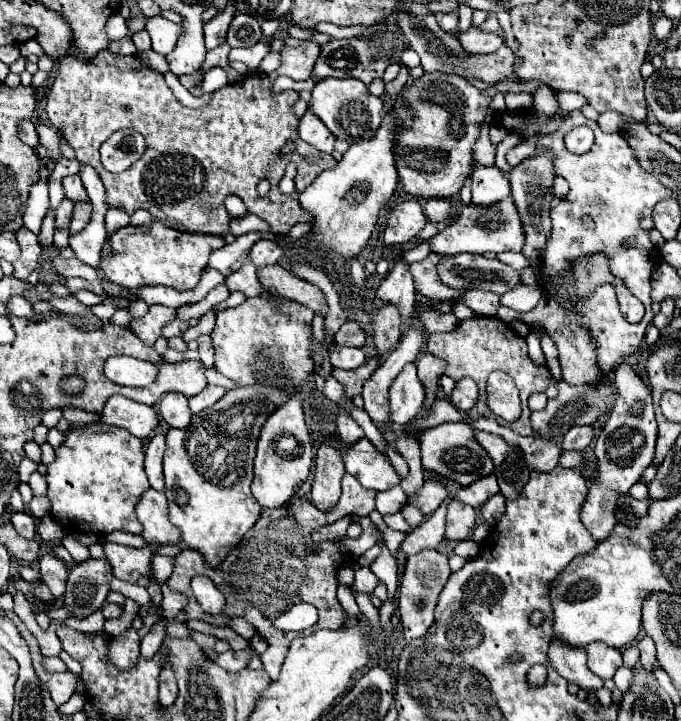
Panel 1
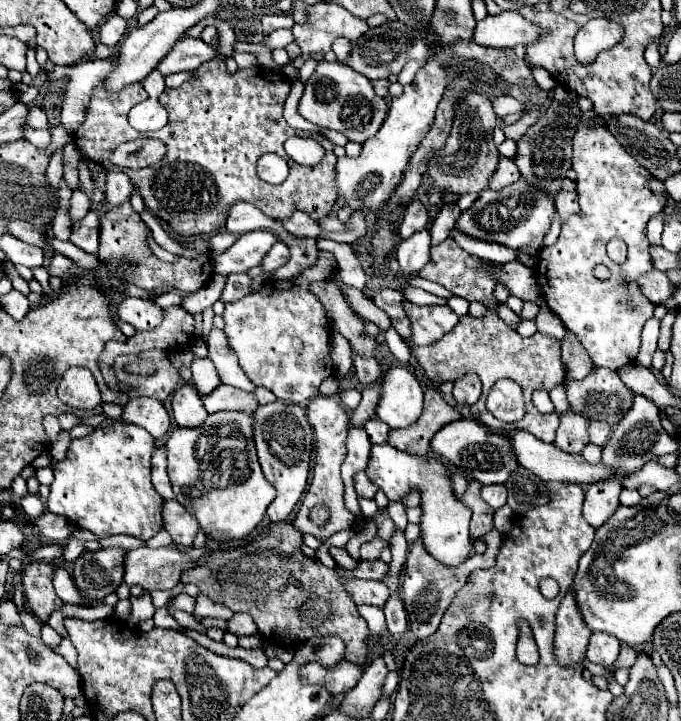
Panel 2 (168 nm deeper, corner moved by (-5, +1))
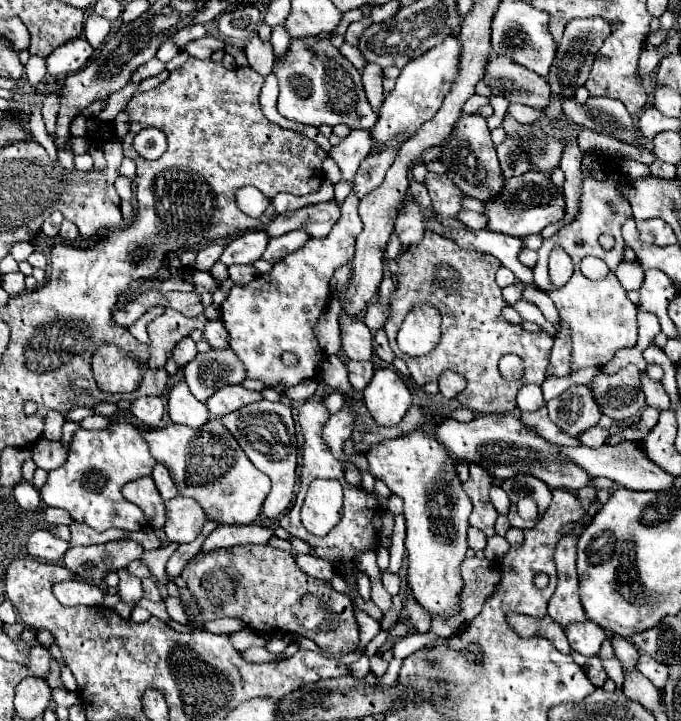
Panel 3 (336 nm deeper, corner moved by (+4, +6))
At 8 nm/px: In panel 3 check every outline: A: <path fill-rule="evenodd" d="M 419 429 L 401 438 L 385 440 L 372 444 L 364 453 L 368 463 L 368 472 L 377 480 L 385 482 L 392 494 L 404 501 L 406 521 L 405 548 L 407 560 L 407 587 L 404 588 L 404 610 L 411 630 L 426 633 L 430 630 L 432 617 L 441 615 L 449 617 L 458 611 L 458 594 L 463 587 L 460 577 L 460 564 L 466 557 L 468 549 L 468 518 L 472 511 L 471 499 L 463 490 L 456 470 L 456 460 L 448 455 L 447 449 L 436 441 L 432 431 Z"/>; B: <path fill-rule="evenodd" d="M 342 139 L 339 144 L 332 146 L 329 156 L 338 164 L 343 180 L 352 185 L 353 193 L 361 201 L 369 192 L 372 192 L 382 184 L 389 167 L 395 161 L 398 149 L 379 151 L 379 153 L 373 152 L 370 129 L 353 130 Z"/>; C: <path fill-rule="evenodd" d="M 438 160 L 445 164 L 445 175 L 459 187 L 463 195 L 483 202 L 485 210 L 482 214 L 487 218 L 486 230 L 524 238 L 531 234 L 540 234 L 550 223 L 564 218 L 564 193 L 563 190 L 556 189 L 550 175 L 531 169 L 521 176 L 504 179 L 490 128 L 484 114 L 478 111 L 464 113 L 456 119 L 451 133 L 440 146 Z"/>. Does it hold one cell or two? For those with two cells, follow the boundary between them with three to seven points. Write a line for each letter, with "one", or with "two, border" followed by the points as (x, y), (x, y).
A: two, border (407, 585), (415, 599), (432, 616)
B: two, border (372, 152), (358, 165), (351, 183)
C: two, border (505, 180), (494, 194), (482, 201)

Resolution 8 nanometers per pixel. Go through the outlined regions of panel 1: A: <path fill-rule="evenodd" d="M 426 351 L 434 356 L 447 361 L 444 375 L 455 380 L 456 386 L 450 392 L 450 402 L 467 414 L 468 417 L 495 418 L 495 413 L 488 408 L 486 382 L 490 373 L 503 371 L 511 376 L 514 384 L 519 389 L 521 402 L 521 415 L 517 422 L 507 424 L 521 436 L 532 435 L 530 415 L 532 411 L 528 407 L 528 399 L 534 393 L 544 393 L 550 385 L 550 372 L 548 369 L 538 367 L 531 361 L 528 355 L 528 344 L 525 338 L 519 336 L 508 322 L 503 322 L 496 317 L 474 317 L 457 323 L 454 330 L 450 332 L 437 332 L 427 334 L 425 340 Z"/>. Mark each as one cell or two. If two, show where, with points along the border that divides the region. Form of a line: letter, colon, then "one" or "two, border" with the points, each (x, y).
A: two, border (456, 383), (461, 378), (469, 376), (476, 384), (478, 398), (467, 413)

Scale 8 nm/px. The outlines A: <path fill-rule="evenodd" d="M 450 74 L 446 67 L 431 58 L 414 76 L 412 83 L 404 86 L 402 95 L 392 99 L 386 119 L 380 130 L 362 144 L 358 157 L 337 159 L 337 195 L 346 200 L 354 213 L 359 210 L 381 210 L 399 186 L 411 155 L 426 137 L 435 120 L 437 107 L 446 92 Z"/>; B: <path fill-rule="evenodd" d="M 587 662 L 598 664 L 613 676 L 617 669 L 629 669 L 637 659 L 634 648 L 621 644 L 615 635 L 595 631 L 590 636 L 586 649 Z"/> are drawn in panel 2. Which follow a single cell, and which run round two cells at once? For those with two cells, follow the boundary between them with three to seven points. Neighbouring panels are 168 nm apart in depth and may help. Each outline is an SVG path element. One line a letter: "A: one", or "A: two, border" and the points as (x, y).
A: one
B: two, border (621, 644), (615, 660), (606, 668)

